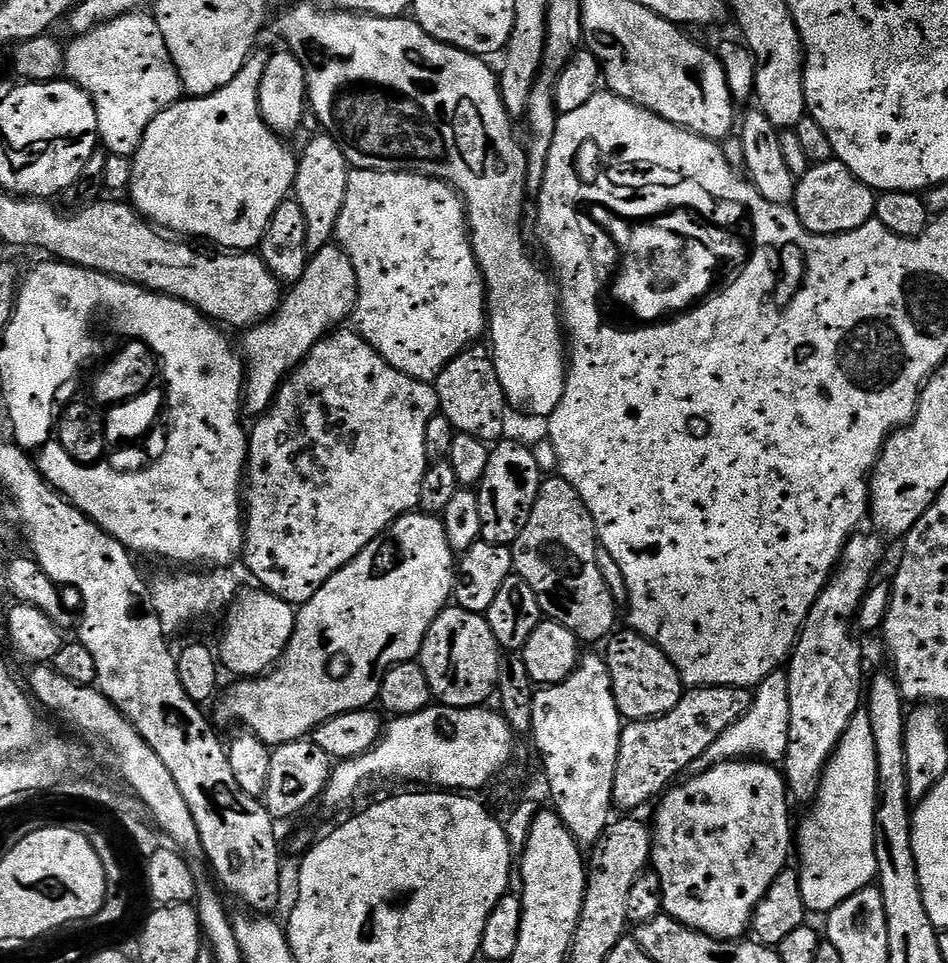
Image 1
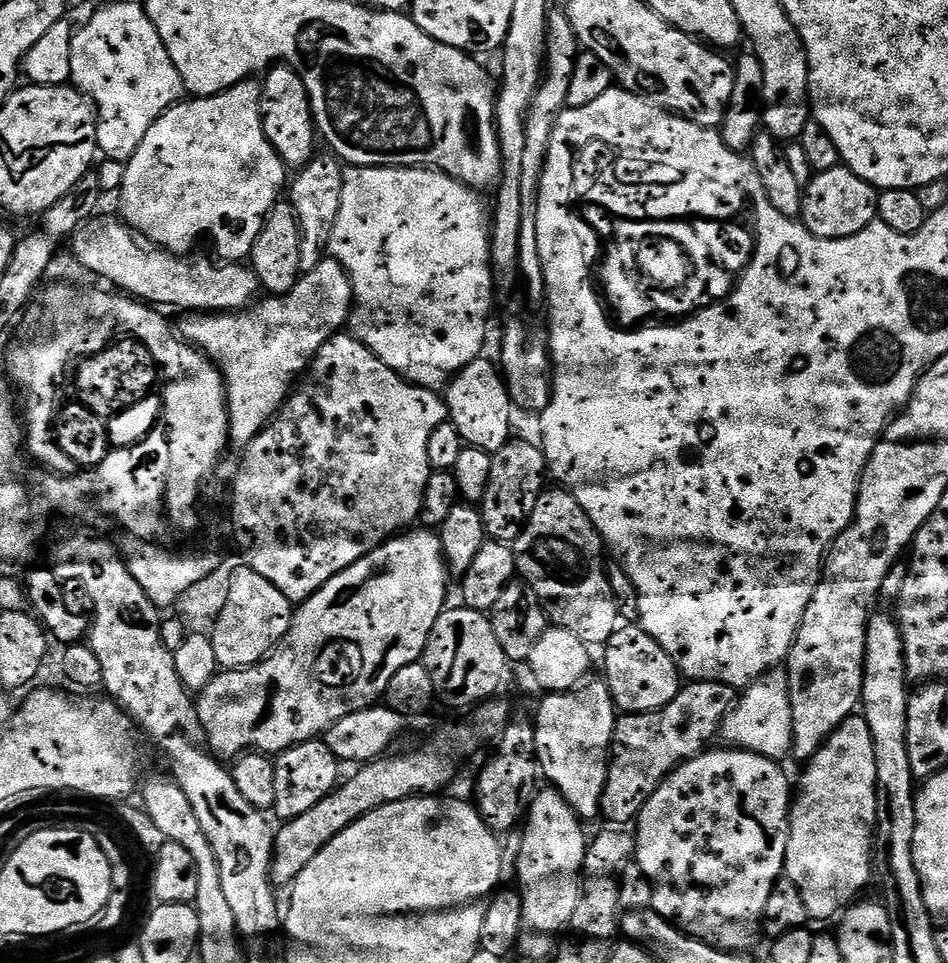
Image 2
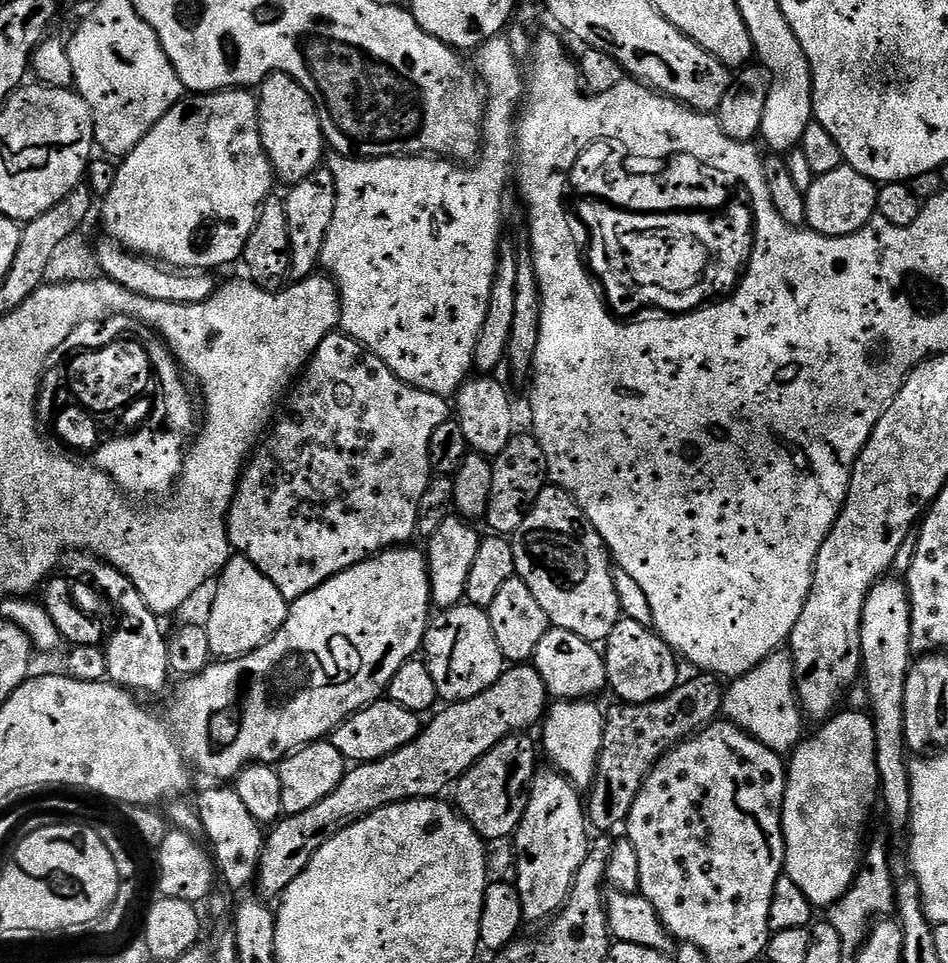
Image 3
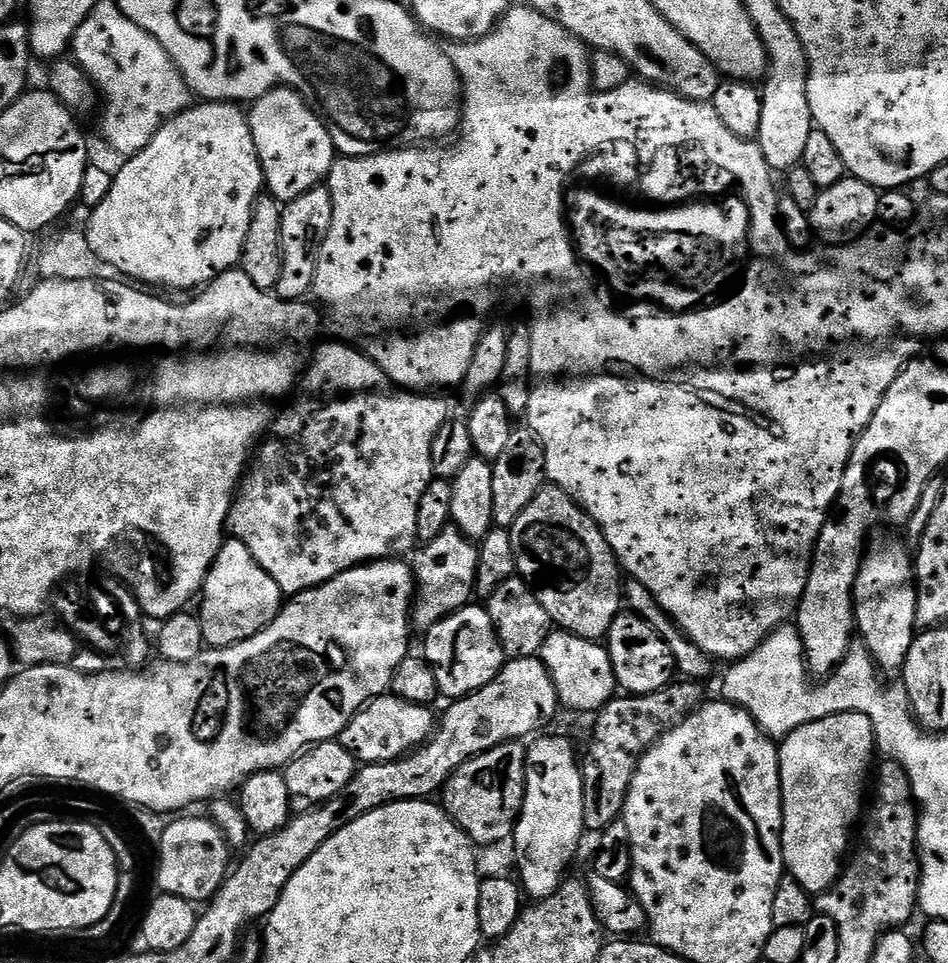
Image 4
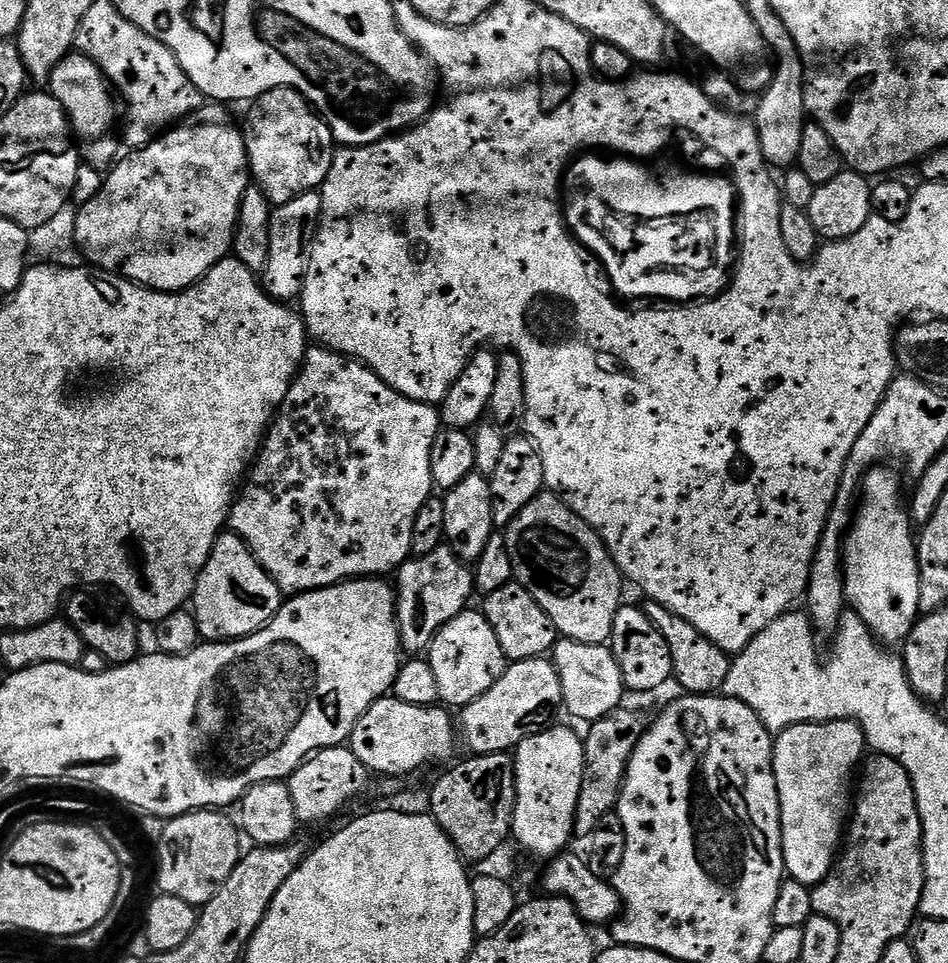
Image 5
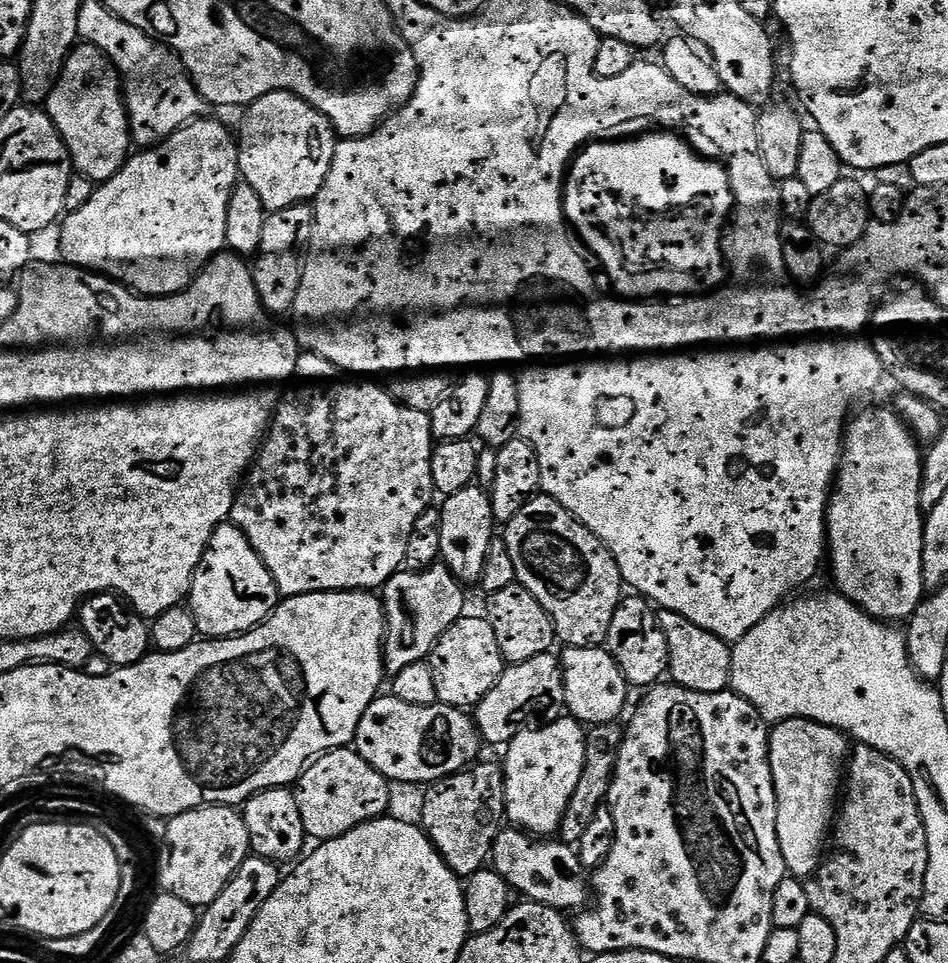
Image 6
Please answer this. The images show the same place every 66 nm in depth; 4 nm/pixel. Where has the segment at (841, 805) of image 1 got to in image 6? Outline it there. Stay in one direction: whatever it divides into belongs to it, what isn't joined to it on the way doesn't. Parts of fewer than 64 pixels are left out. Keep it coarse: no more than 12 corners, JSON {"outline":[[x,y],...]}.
{"outline":[[813,720],[771,729],[778,846],[816,875],[849,737]]}

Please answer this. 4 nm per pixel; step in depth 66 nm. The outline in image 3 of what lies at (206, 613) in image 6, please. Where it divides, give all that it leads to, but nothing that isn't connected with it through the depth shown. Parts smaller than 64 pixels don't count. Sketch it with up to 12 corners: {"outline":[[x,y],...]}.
{"outline":[[239,554],[215,581],[213,657],[237,660],[286,622],[289,601]]}

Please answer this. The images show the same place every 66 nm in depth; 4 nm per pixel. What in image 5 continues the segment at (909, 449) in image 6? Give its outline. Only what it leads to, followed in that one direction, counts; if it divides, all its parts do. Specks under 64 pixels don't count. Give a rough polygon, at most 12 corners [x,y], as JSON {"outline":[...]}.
{"outline":[[876,466],[842,544],[844,595],[885,645],[920,611],[900,480]]}

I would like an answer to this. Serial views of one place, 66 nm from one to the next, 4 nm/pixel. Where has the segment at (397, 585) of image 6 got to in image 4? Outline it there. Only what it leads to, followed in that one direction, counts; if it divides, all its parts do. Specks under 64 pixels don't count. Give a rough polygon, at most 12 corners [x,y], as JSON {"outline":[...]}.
{"outline":[[454,526],[415,553],[412,624],[433,628],[476,590],[479,547]]}

